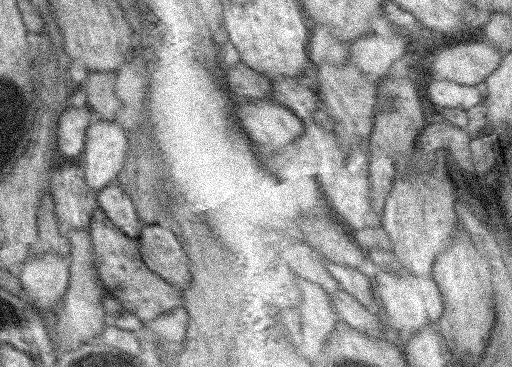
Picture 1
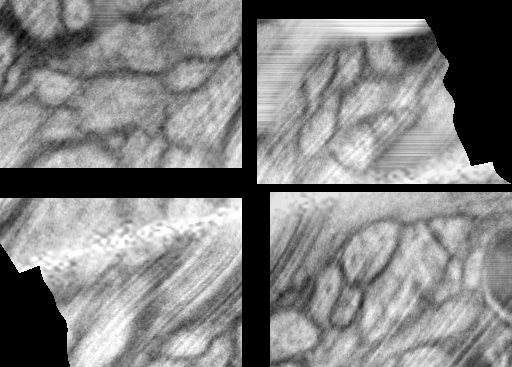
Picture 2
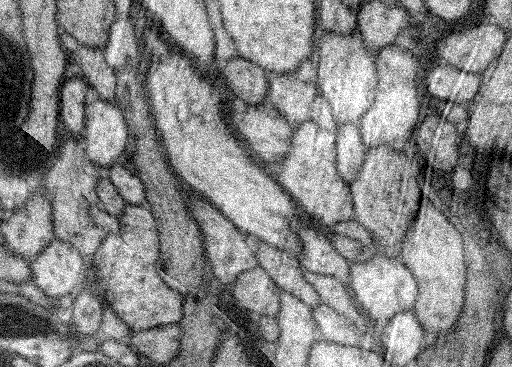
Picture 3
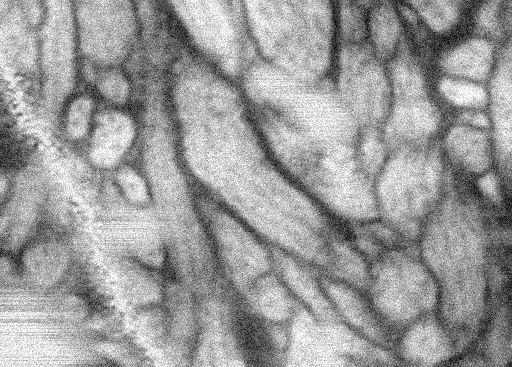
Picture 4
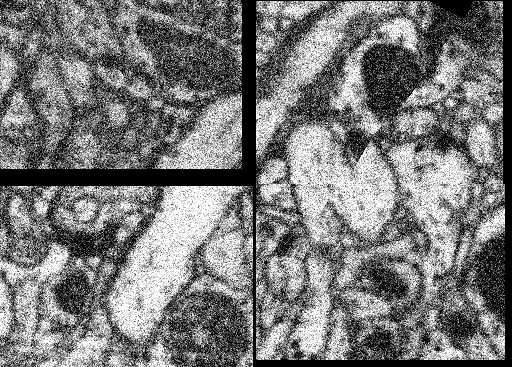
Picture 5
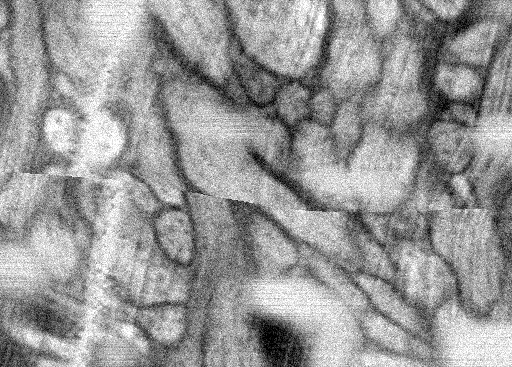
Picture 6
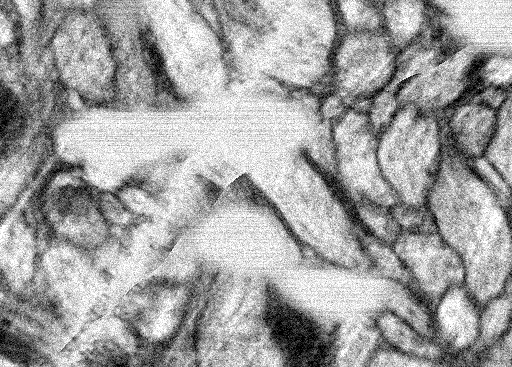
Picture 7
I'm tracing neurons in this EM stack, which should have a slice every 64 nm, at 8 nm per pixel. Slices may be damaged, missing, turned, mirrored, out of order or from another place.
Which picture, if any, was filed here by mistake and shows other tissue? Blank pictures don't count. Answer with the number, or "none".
5

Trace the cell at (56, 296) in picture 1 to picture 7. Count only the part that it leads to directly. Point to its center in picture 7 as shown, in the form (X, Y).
(11, 241)

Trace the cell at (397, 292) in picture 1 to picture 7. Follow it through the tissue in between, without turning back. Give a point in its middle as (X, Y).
(436, 264)

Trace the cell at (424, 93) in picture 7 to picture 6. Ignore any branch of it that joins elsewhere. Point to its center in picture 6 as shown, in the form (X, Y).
(396, 103)

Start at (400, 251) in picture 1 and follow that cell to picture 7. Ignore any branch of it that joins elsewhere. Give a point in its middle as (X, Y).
(408, 153)

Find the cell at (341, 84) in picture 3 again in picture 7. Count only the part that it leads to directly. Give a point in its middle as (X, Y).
(365, 70)

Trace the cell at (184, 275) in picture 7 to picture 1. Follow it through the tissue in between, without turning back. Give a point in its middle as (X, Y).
(127, 276)

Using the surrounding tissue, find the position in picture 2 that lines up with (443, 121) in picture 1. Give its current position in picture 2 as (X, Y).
(111, 1)

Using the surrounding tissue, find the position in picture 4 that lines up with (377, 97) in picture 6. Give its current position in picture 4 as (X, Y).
(395, 110)

